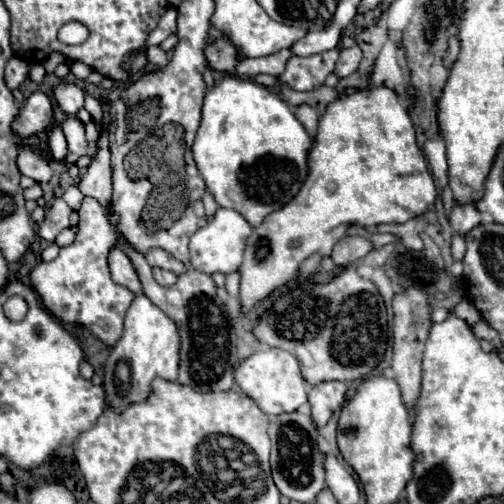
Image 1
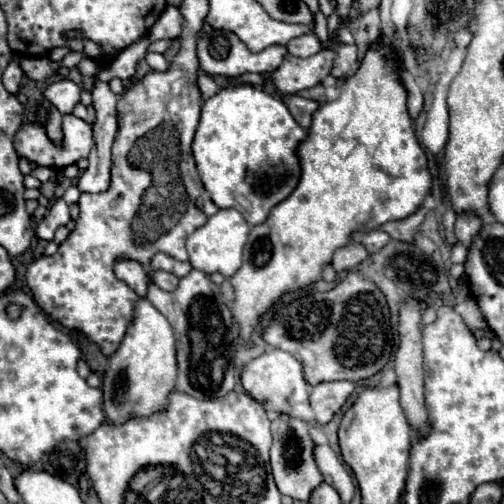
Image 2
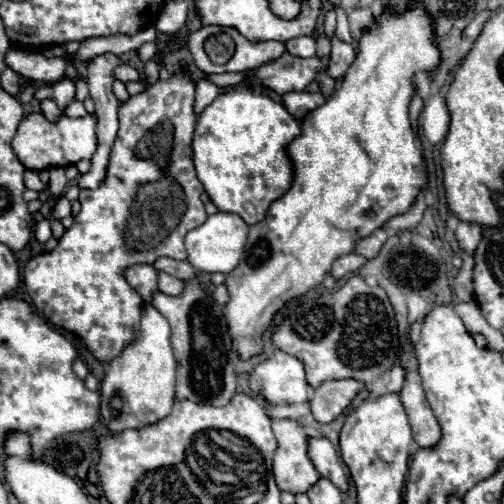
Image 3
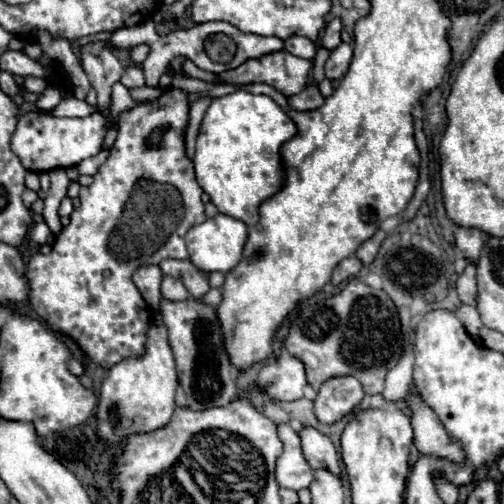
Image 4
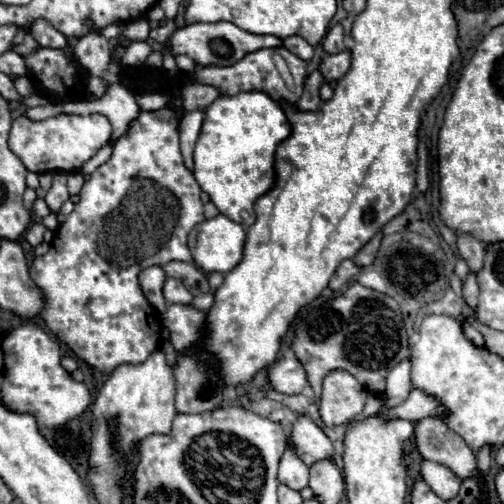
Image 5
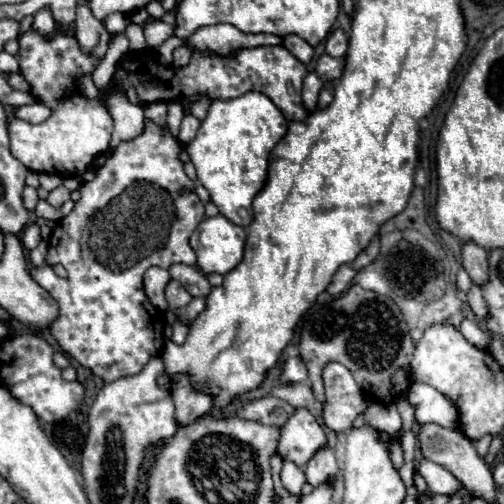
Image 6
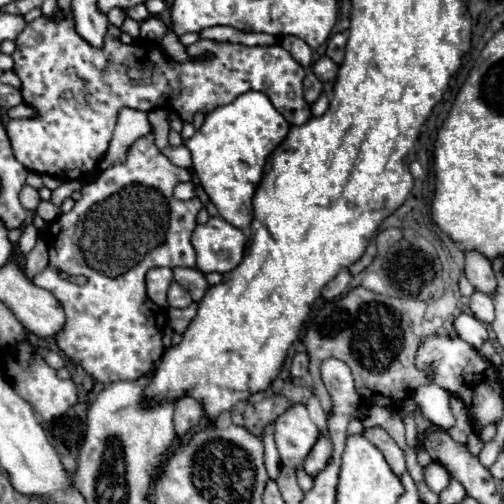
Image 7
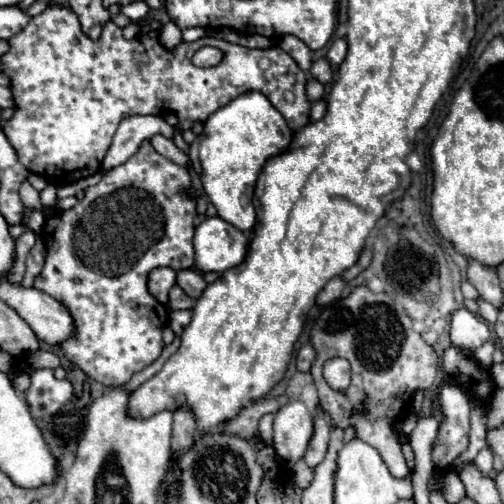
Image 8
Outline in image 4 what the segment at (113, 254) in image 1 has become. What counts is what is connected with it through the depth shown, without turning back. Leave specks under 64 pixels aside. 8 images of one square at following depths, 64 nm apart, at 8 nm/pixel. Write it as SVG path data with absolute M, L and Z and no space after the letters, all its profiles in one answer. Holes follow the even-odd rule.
M140 266L132 274L132 282L140 290L142 298L152 310L160 308L160 282L162 282L162 272L158 266Z

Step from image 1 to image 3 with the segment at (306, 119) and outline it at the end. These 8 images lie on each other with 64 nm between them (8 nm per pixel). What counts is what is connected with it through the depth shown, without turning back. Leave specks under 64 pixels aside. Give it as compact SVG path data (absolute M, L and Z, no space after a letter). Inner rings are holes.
M308 92L284 94L284 96L282 96L282 104L286 106L286 110L288 110L298 122L302 122L308 112L312 112L314 108L318 108L318 106L324 104L324 96L322 96L320 92L316 92L316 94L308 94Z

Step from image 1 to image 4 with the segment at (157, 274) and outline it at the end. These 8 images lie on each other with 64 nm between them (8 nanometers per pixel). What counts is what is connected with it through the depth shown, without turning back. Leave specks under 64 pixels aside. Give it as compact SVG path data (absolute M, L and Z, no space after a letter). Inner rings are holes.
M164 276L162 278L162 286L160 286L160 292L164 298L168 300L186 300L190 294L188 290L184 288L184 284L172 276Z

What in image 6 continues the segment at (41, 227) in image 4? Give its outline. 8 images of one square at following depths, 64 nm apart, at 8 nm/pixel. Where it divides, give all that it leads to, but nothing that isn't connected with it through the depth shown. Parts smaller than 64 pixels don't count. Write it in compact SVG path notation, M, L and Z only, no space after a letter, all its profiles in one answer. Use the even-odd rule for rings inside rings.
M30 224L24 232L22 232L22 244L32 250L36 248L36 244L40 242L40 232L38 232L38 224Z

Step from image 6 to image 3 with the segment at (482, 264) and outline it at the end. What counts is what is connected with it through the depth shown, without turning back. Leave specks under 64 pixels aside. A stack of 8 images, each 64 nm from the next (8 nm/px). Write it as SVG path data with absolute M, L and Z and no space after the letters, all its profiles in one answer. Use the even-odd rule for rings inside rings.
M458 222L458 228L456 228L456 238L458 238L458 244L464 252L474 252L480 238L482 238L482 226L480 224L474 224L474 222Z

